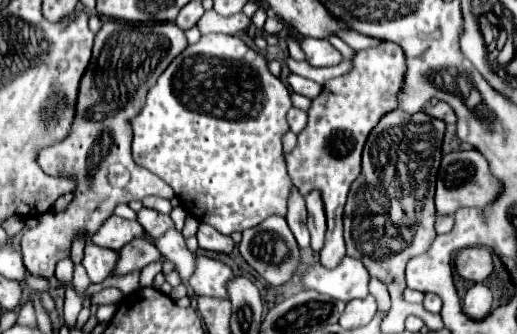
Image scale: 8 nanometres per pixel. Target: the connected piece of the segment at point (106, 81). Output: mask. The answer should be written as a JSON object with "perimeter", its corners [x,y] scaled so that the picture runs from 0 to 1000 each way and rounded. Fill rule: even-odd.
{"perimeter":[[[201,57],[197,87],[186,99],[182,117],[182,153],[174,195],[159,231],[155,278],[151,278],[151,314],[147,314],[147,356],[139,374],[135,404],[104,428],[74,458],[74,488],[93,524],[112,524],[139,536],[147,548],[143,560],[143,596],[132,608],[132,620],[116,638],[85,638],[77,650],[74,680],[54,686],[43,704],[43,769],[46,793],[62,823],[74,829],[101,829],[104,799],[116,775],[135,769],[135,740],[147,710],[159,710],[162,722],[178,716],[178,698],[221,638],[224,614],[251,608],[255,596],[275,602],[282,584],[306,584],[317,596],[333,596],[337,572],[325,548],[317,548],[309,530],[290,518],[286,506],[275,506],[259,488],[251,428],[255,428],[255,374],[251,362],[271,338],[282,302],[282,278],[302,254],[306,231],[317,219],[317,207],[333,189],[333,177],[364,141],[356,93],[337,69],[240,69],[240,63],[217,63]]]}

